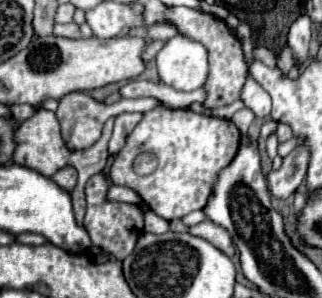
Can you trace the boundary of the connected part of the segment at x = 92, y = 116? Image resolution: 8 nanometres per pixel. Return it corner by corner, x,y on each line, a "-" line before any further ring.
82,91
64,95
64,97
60,99
60,107
58,107
56,115
58,115
60,127
62,127
62,139
64,139
66,147
68,147
70,151
80,151
80,149
92,147
92,145
98,141
98,137
100,137
100,133
102,133
102,125
104,125
104,121
106,121
110,115
118,115
118,113
126,113
126,111
140,111
138,105
142,105
142,111
146,113
146,111
152,111
154,107
158,107
158,105
162,105
162,103
160,103
158,99
154,99
154,97
144,97
144,99
120,99
120,101
116,101
114,105
106,105
106,103
96,101
92,95
82,93

